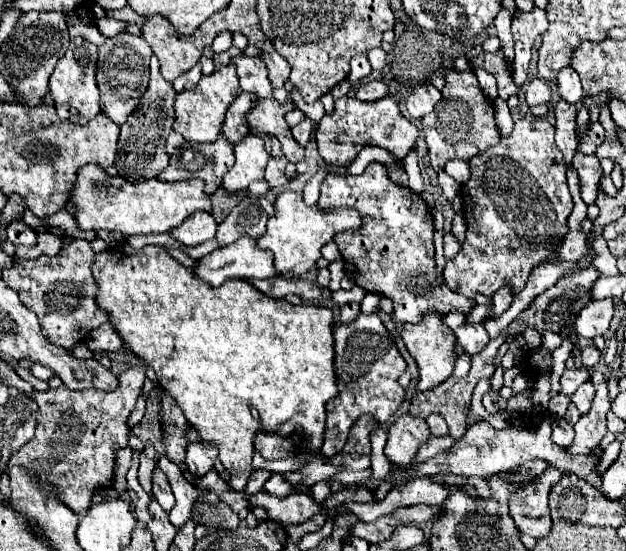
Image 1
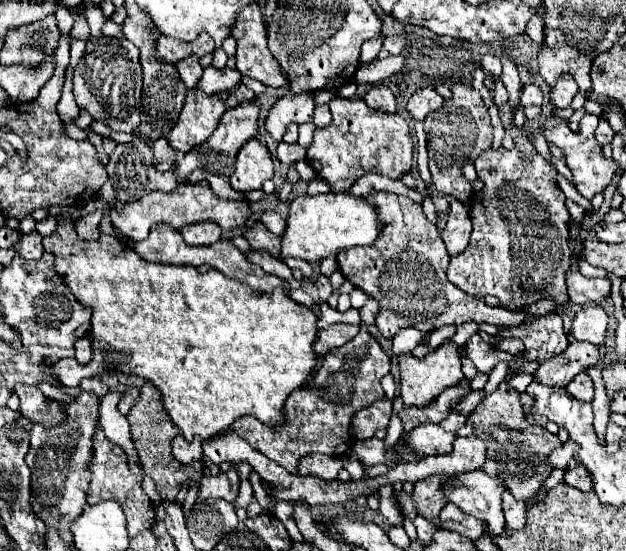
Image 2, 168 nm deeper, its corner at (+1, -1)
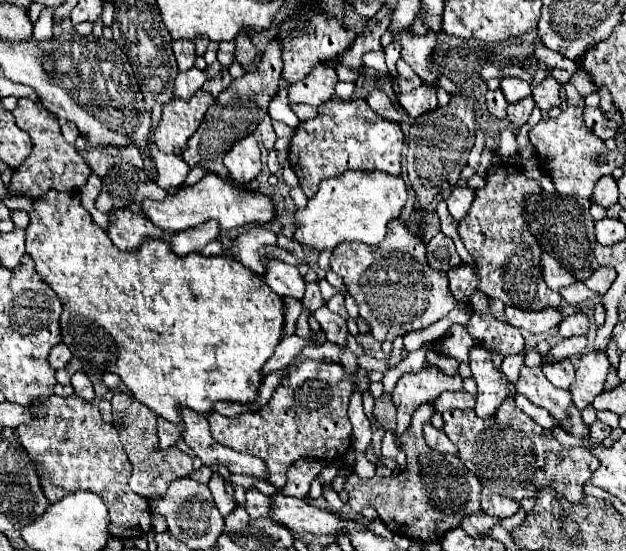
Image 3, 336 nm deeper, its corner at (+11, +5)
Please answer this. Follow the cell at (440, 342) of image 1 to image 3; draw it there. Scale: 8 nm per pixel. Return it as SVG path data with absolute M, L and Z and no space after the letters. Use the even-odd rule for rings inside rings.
M422 368L416 374L404 374L398 382L396 388L392 392L392 402L398 408L398 428L396 432L404 432L410 426L410 418L414 414L414 410L424 404L424 402L434 402L442 392L446 390L462 390L462 376L444 376L444 372L440 372L438 368Z

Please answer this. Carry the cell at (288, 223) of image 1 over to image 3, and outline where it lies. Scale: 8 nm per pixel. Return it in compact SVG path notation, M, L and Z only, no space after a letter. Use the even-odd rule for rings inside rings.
M348 170L338 178L320 182L320 190L308 200L308 206L294 212L294 240L306 248L334 250L340 242L358 240L378 246L386 236L386 224L396 218L406 202L406 184L400 176L384 172L356 172Z

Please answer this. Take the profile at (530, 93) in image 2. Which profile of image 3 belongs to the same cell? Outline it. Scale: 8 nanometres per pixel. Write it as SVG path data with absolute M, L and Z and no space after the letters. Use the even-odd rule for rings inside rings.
M504 78L500 82L500 88L502 88L502 92L504 92L508 102L518 102L522 98L532 96L530 84L526 80L522 80L522 78Z

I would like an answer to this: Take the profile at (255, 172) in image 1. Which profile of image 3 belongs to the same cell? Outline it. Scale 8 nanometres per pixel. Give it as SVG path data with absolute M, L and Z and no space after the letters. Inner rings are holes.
M250 134L238 140L224 156L224 166L228 168L230 176L242 184L254 180L260 174L260 148L256 138Z

